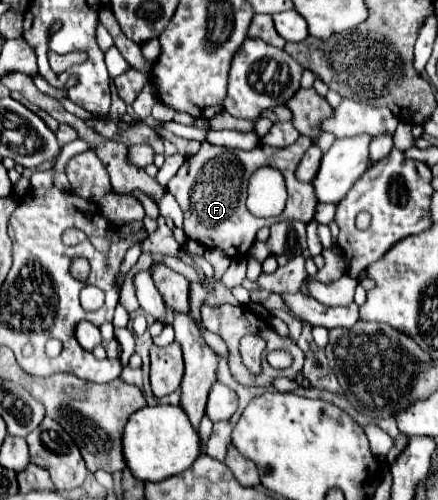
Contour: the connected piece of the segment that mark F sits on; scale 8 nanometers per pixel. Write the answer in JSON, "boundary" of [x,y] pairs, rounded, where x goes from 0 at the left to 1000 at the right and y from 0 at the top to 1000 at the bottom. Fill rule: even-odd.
{"boundary":[[[683,274],[660,294],[619,294],[619,290],[591,286],[573,302],[518,298],[518,294],[500,294],[463,282],[454,306],[427,314],[413,338],[404,342],[404,350],[381,366],[381,382],[404,398],[409,414],[418,418],[422,470],[454,482],[473,498],[505,498],[523,514],[555,514],[564,498],[578,490],[582,466],[596,454],[619,454],[628,442],[646,442],[646,438],[678,438],[678,442],[705,446],[719,430],[719,410],[724,410],[719,378],[710,366],[687,366],[674,354],[674,338],[683,334],[683,322],[701,298],[705,298],[701,274]],[[591,330],[596,334],[623,330],[642,338],[651,350],[660,398],[655,398],[651,422],[637,434],[591,438],[564,422],[564,410],[559,410],[564,358],[582,338],[591,338]]]}

